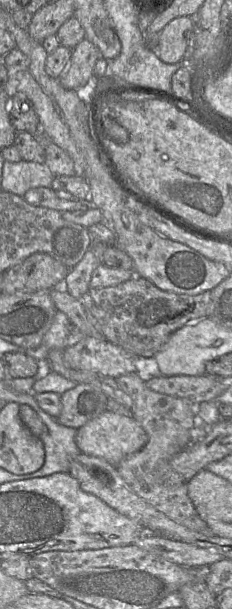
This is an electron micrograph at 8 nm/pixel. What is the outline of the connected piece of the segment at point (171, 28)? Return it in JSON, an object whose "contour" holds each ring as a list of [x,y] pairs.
{"contour":[[[189,16],[177,17],[170,21],[155,40],[158,58],[167,64],[180,62],[193,30],[193,19]]]}

